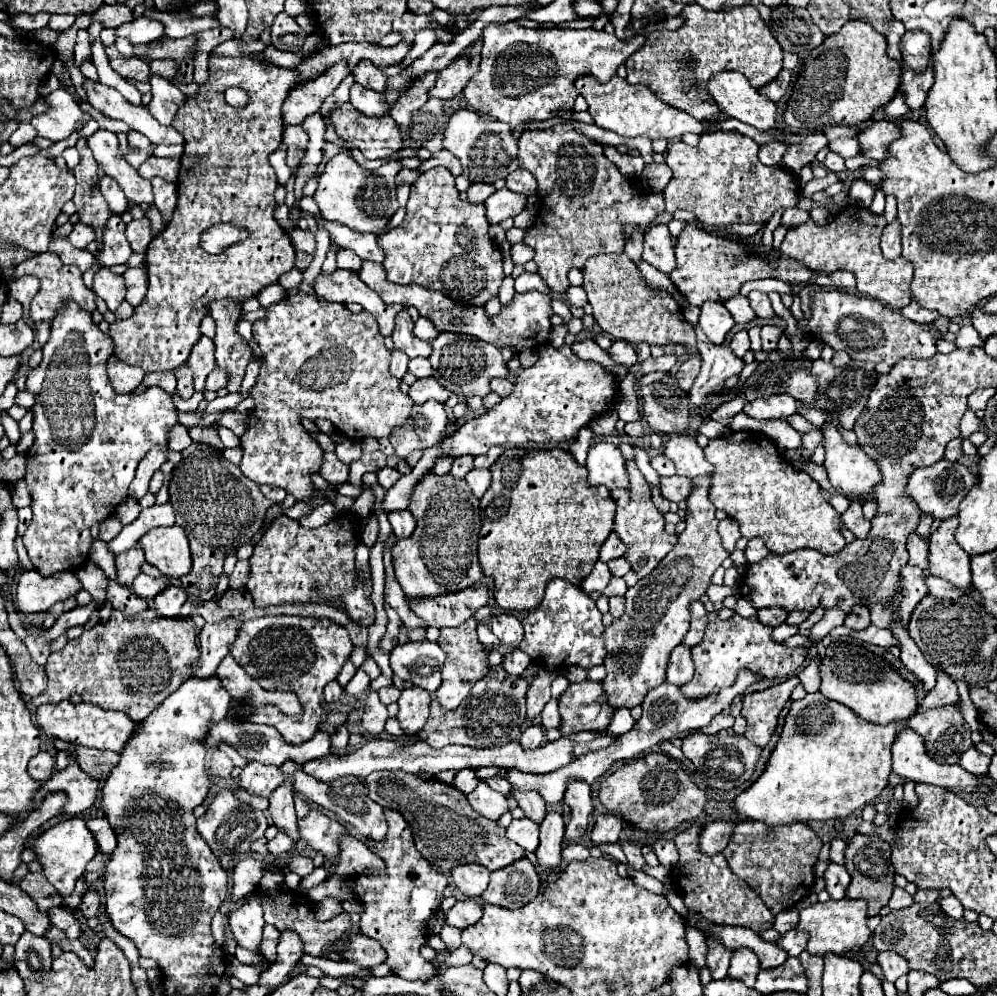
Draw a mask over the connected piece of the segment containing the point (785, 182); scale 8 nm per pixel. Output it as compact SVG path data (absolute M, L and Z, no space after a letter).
M716 131L700 137L696 147L676 141L666 153L666 165L674 171L664 189L666 211L690 211L704 225L768 223L778 209L798 207L800 183L784 167L768 167L758 161L760 145L738 131Z

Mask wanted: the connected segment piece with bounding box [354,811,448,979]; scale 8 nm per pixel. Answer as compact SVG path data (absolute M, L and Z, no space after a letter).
M386 811L386 821L388 821L388 835L386 841L382 845L370 841L368 845L374 849L374 853L378 853L384 861L386 861L386 873L360 873L358 883L354 887L358 899L364 905L364 913L360 919L360 931L376 941L382 943L382 947L388 953L388 965L392 967L392 971L404 979L422 979L422 977L432 977L436 973L436 967L432 963L428 963L426 959L420 957L420 947L426 945L426 923L428 919L438 911L440 903L442 903L442 891L446 889L448 881L446 875L438 873L436 869L430 867L430 863L416 851L414 847L414 839L412 839L412 831L410 825L406 823L406 819L396 813L396 811Z

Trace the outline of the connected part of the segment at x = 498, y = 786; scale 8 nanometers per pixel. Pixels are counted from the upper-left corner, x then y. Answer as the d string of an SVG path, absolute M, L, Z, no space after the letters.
M492 777L492 779L486 779L486 783L488 783L492 789L496 789L498 793L502 793L504 797L508 797L508 795L510 795L512 785L510 785L504 777Z

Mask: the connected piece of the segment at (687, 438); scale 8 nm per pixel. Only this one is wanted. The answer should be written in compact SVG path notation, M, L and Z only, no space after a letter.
M690 433L672 435L664 445L664 455L674 461L678 475L694 479L694 491L686 501L686 529L678 535L678 543L648 577L640 579L626 591L624 615L614 619L612 625L604 631L604 643L608 649L604 667L608 675L602 683L610 705L616 709L632 709L640 705L650 689L666 681L666 663L670 651L682 643L690 625L688 607L708 591L714 571L728 557L716 531L716 507L708 499L712 465L706 461L702 447L696 443L696 437Z

